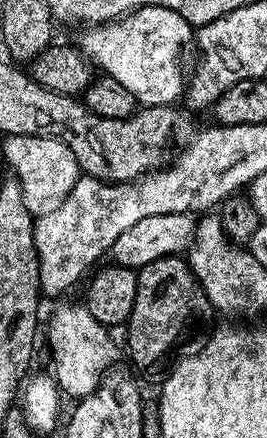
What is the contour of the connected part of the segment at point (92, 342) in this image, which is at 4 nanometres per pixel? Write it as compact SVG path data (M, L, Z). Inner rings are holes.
M62 304L50 316L50 348L58 359L58 374L56 380L61 391L68 397L81 398L97 390L99 383L107 371L108 365L102 361L102 356L110 360L114 352L106 348L102 339L106 336L107 329L84 306L78 308L74 304Z

